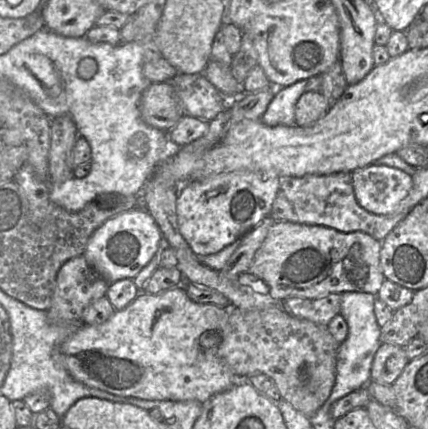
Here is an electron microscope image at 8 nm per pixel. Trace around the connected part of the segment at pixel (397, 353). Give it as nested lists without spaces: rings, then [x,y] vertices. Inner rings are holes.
[[[381,343],[372,361],[370,380],[392,385],[408,362],[404,346]]]

